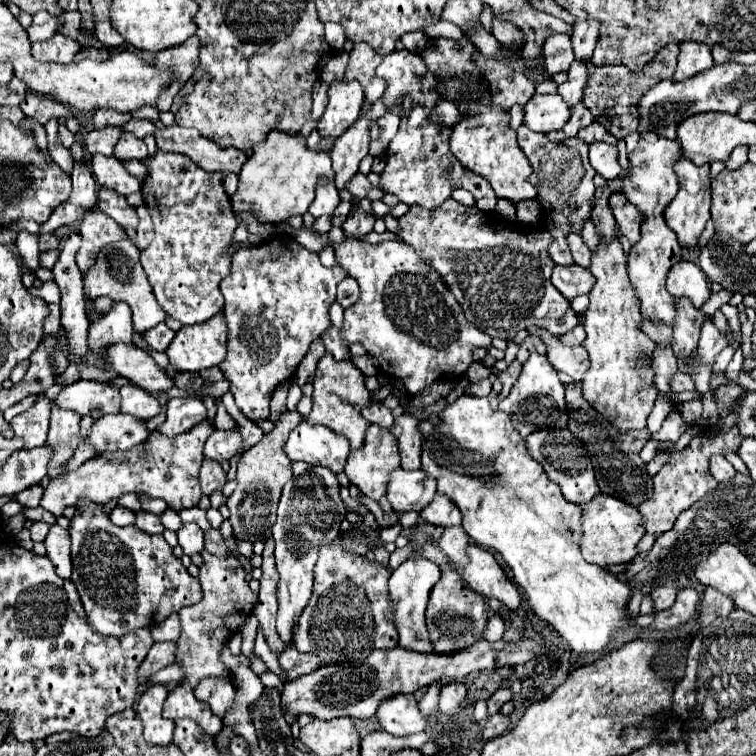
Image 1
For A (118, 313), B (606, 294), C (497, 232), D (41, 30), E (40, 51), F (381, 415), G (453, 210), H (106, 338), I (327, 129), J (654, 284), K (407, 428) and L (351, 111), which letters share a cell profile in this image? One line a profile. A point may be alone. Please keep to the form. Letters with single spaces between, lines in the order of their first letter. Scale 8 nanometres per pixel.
A H
B
C G
D
E
F
I L
J
K

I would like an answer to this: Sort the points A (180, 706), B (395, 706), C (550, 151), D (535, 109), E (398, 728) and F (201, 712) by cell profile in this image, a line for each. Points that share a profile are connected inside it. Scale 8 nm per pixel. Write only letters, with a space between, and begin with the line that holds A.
A F
B E
C
D

